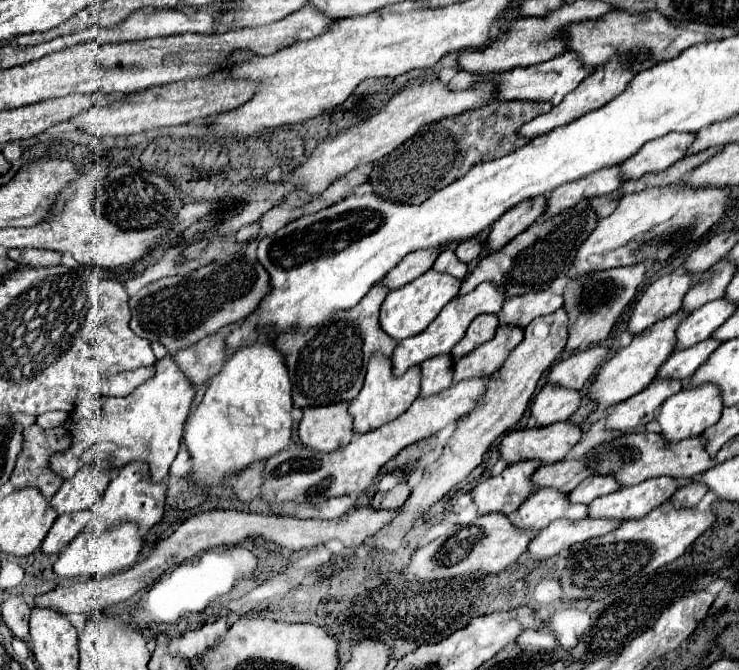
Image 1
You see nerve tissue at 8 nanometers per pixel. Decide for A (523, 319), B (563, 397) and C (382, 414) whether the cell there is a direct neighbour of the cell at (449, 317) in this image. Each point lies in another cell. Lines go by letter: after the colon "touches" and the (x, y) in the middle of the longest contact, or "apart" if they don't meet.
A: touches (501, 306)
B: apart
C: touches (404, 373)

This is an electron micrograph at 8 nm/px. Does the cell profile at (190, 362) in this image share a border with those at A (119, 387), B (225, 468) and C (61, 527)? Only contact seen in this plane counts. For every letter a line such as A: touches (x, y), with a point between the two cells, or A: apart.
A: apart
B: touches (220, 369)
C: apart

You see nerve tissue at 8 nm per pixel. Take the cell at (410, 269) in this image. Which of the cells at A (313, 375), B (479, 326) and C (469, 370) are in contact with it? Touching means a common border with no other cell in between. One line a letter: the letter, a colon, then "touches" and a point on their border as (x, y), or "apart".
A: touches (383, 287)
B: apart
C: apart

